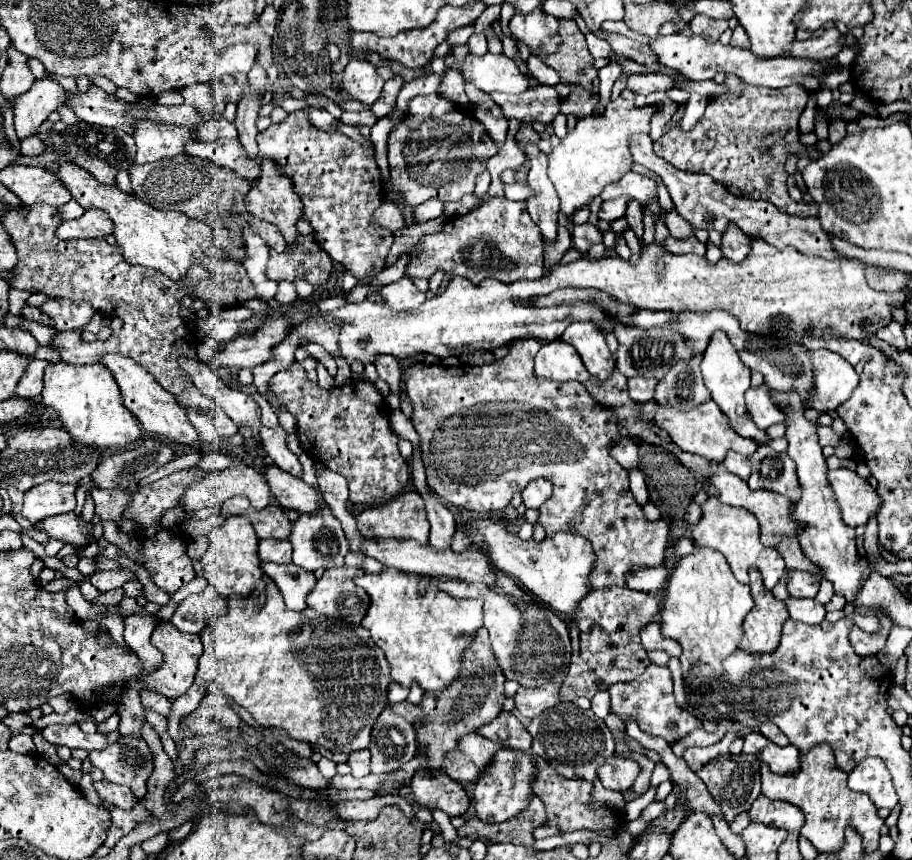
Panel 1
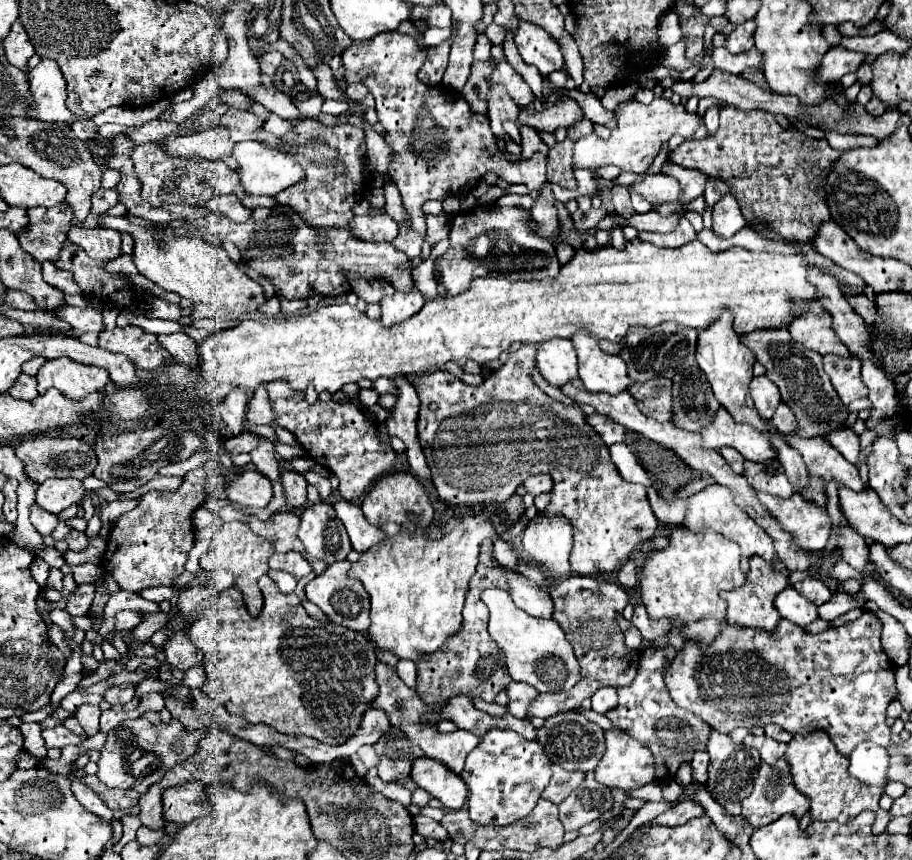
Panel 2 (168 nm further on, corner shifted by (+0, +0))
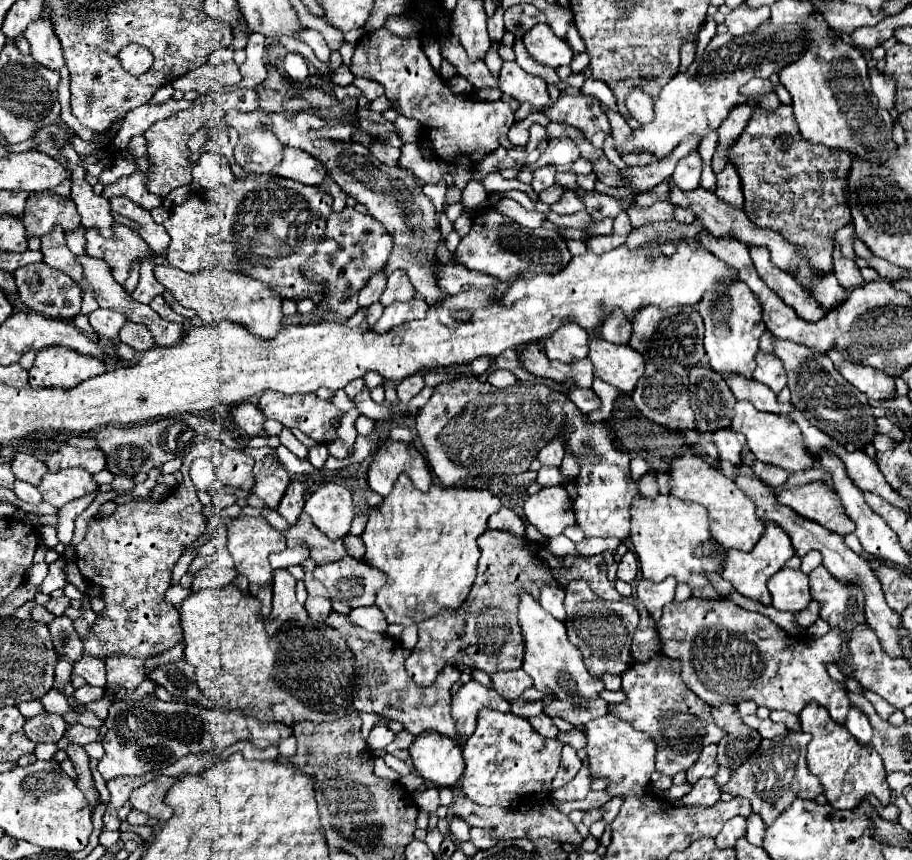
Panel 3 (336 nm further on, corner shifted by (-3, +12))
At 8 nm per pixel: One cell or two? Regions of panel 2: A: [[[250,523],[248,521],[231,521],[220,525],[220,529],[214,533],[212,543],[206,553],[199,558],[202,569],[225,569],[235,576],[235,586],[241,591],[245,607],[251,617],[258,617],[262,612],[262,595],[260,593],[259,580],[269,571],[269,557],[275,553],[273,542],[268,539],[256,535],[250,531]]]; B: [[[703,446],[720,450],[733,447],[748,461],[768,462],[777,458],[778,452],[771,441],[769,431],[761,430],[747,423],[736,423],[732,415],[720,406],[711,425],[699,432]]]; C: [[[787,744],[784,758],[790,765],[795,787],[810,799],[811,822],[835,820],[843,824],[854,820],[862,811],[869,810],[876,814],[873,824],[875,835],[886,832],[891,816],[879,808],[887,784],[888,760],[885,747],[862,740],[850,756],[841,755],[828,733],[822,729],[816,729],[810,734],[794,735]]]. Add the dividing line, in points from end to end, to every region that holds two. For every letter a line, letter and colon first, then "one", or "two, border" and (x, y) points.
A: one
B: one
C: two, border (849, 756), (848, 771), (852, 776), (867, 784), (879, 784), (883, 788)

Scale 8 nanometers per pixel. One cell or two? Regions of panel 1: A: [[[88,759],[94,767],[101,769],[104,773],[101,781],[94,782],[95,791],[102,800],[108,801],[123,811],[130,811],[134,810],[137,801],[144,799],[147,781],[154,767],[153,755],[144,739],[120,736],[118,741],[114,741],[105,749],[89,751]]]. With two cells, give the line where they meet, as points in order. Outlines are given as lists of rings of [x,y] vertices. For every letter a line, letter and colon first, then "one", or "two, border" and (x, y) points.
A: two, border (103, 779), (106, 778), (112, 782), (127, 786), (139, 799)

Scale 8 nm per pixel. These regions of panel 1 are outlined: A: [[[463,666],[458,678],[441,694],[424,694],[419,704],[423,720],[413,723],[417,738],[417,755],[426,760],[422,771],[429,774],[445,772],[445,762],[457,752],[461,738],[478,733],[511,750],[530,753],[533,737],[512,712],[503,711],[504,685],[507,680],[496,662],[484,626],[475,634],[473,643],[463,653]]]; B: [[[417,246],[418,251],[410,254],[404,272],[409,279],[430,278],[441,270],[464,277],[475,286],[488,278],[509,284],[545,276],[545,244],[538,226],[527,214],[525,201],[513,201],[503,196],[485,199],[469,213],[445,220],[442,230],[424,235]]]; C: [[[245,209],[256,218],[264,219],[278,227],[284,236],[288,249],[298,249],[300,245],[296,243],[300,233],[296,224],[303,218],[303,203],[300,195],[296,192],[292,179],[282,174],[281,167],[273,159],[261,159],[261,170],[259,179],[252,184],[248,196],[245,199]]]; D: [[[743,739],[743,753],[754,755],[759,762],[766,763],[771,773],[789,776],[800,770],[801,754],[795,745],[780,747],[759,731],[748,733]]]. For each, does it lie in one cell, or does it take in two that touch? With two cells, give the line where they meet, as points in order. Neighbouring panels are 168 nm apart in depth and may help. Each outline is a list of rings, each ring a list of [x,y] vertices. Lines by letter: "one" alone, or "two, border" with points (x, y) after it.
A: two, border (502, 709), (492, 721), (483, 725), (477, 732)
B: one
C: one
D: one

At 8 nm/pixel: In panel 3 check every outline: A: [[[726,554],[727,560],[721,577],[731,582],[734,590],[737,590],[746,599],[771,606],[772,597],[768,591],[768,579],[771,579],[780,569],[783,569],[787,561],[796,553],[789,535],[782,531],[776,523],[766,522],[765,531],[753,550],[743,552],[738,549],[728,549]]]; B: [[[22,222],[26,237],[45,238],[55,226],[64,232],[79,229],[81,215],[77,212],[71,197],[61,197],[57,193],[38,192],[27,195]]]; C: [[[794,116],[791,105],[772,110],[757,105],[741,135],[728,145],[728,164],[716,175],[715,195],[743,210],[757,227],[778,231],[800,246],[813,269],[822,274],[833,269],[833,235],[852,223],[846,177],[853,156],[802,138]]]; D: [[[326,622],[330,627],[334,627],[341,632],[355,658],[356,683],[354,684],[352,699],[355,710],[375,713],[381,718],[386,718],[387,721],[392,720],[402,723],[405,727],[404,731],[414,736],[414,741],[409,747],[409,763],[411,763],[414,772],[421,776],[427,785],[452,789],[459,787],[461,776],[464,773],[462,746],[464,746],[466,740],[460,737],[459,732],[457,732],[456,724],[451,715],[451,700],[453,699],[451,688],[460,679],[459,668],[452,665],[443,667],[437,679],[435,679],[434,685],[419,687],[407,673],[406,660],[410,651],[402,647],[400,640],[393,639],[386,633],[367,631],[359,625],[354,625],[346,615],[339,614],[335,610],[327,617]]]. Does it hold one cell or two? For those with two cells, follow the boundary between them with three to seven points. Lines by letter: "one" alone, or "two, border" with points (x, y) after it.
A: one
B: one
C: two, border (728, 163), (730, 162), (733, 165), (740, 178), (743, 193), (743, 209)
D: two, border (414, 736), (426, 731), (433, 731), (449, 736), (461, 746)

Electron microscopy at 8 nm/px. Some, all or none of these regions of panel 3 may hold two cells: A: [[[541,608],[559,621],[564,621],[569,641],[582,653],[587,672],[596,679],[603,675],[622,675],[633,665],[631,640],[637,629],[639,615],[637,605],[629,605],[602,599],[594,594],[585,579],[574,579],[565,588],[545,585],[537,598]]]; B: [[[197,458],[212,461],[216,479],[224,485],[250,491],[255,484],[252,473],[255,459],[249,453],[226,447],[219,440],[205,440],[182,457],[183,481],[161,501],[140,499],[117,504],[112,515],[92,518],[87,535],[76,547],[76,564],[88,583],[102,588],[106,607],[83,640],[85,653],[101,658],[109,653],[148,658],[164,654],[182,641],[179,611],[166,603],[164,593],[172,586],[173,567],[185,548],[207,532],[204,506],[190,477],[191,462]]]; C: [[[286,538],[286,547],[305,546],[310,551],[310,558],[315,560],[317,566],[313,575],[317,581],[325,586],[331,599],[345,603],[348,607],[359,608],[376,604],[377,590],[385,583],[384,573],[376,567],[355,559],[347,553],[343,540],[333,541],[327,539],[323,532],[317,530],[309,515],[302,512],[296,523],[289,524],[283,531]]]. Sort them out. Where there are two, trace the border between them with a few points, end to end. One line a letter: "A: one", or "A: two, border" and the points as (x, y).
A: two, border (564, 588), (563, 605), (564, 622)
B: one
C: two, border (347, 554), (336, 560), (317, 565)

